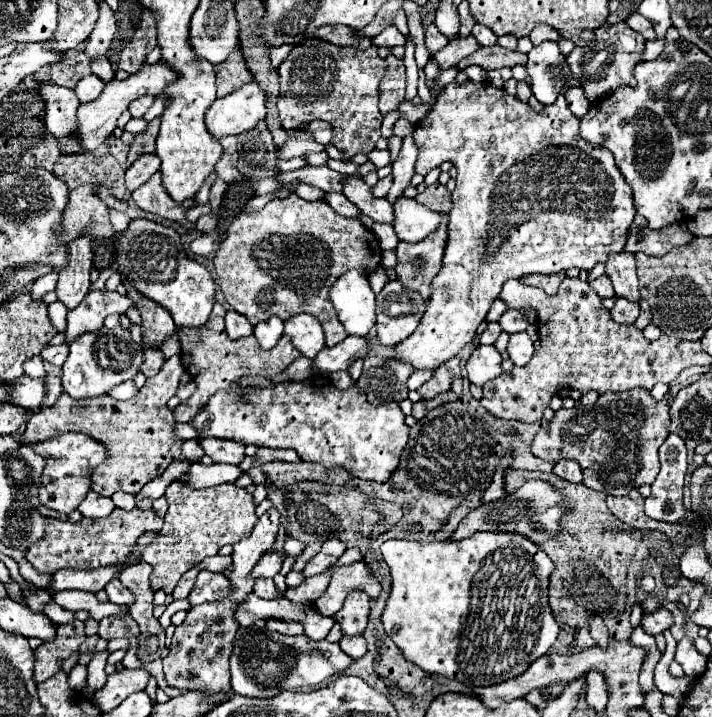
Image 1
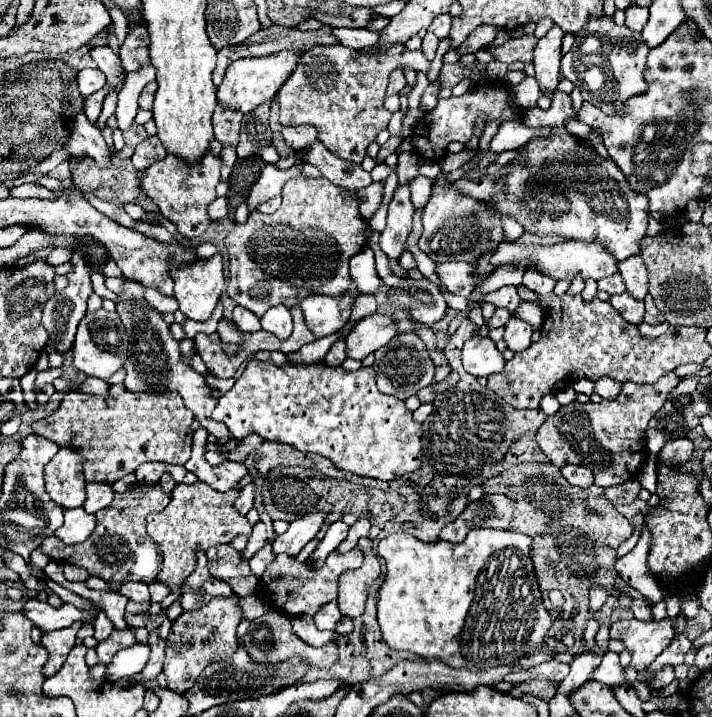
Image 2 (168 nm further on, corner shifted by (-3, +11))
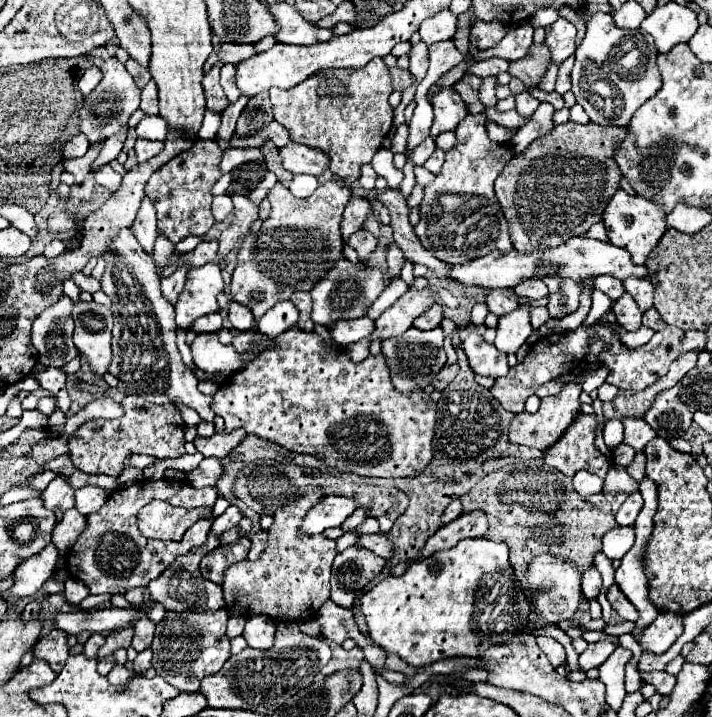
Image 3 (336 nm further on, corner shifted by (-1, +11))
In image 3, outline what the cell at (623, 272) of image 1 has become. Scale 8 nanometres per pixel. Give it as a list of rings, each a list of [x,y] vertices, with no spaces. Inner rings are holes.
[[[634,277],[634,279],[626,279],[622,283],[624,283],[624,289],[634,297],[634,301],[638,303],[638,307],[642,311],[652,307],[652,289],[654,287],[652,287],[650,279],[646,279],[646,277],[642,277],[642,279]]]

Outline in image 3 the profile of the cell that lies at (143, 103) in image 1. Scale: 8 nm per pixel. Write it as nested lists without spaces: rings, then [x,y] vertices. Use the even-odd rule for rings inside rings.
[[[150,79],[148,85],[142,89],[140,109],[146,115],[158,115],[158,89],[156,89],[156,81],[154,79]]]

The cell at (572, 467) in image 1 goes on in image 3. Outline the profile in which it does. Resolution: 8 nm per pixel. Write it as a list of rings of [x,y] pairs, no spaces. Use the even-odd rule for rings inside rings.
[[[578,471],[572,477],[572,481],[574,481],[574,489],[580,495],[584,495],[584,497],[594,495],[594,493],[600,493],[602,491],[602,485],[604,485],[604,481],[600,477],[596,477],[596,475],[588,473],[588,471]]]

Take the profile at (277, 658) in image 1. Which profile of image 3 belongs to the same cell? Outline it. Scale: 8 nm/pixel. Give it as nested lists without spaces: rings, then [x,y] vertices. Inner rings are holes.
[[[250,617],[244,629],[244,639],[248,641],[248,647],[254,649],[270,649],[274,645],[274,637],[276,637],[276,623],[270,617]]]

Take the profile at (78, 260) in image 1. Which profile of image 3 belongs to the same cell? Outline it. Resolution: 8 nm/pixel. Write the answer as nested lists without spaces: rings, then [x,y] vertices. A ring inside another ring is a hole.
[[[62,295],[60,301],[44,309],[32,323],[32,343],[38,349],[38,361],[46,367],[62,367],[78,355],[78,349],[72,343],[74,321],[70,317],[74,301],[68,295]]]

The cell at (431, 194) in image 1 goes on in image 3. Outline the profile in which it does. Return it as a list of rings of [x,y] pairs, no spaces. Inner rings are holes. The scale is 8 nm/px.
[[[568,121],[552,129],[552,133],[534,140],[522,155],[514,157],[506,165],[506,169],[502,169],[500,177],[494,181],[494,191],[508,219],[512,245],[518,251],[556,247],[574,235],[586,233],[594,223],[602,221],[602,211],[606,203],[610,201],[614,191],[620,187],[618,181],[622,173],[616,161],[612,159],[612,149],[624,137],[626,137],[626,129],[622,127],[604,127],[604,125],[594,125],[592,121],[585,125]]]

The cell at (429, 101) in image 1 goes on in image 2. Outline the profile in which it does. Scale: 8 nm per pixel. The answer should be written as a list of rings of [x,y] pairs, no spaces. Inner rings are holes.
[[[334,29],[334,37],[340,45],[346,45],[350,49],[366,49],[368,45],[376,43],[378,31],[366,31],[366,29]]]

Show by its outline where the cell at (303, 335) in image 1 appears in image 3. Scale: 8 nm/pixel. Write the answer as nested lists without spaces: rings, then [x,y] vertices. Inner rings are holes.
[[[346,257],[330,269],[330,273],[310,291],[312,295],[312,321],[318,325],[330,325],[340,319],[358,319],[364,317],[368,307],[376,301],[376,297],[382,293],[384,283],[382,283],[382,271],[380,269],[370,269],[368,265],[354,265]]]

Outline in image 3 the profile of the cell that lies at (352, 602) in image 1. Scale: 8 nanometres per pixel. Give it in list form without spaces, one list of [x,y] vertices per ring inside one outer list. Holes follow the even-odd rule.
[[[348,547],[346,551],[338,553],[332,565],[332,593],[330,599],[350,609],[356,595],[364,591],[364,587],[376,577],[382,567],[384,559],[364,547]]]

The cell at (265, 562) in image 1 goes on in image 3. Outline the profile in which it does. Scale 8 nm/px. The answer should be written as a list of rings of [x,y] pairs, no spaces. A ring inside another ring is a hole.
[[[324,497],[302,519],[302,533],[318,535],[328,527],[338,527],[358,505],[348,497]]]

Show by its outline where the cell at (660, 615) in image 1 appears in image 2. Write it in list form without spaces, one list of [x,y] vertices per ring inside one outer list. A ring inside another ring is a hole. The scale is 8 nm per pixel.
[[[634,599],[634,601],[630,603],[630,611],[634,613],[636,619],[640,619],[640,621],[650,621],[650,611],[652,611],[652,607],[650,607],[644,599]]]

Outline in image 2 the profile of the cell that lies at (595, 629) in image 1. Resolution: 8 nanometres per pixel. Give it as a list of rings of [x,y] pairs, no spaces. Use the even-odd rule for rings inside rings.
[[[592,585],[590,587],[590,609],[598,611],[606,603],[606,597],[608,597],[608,591],[604,591],[600,585]]]

